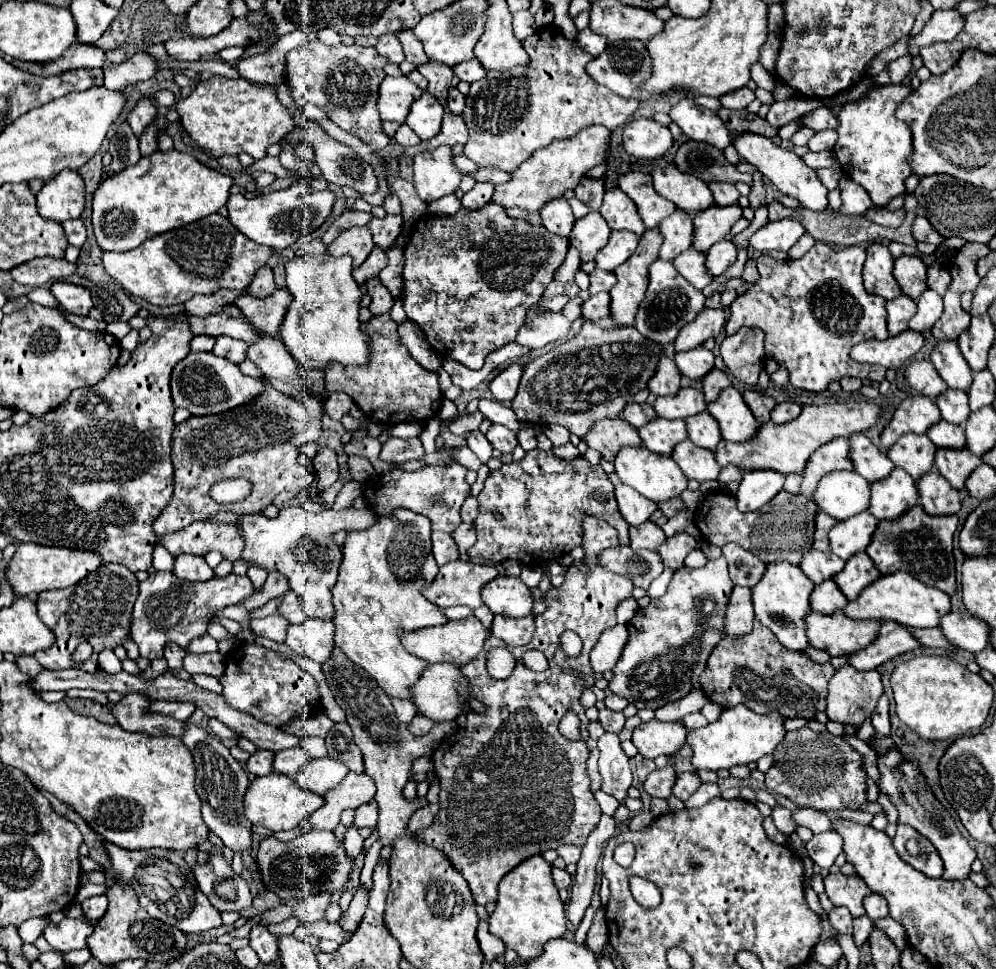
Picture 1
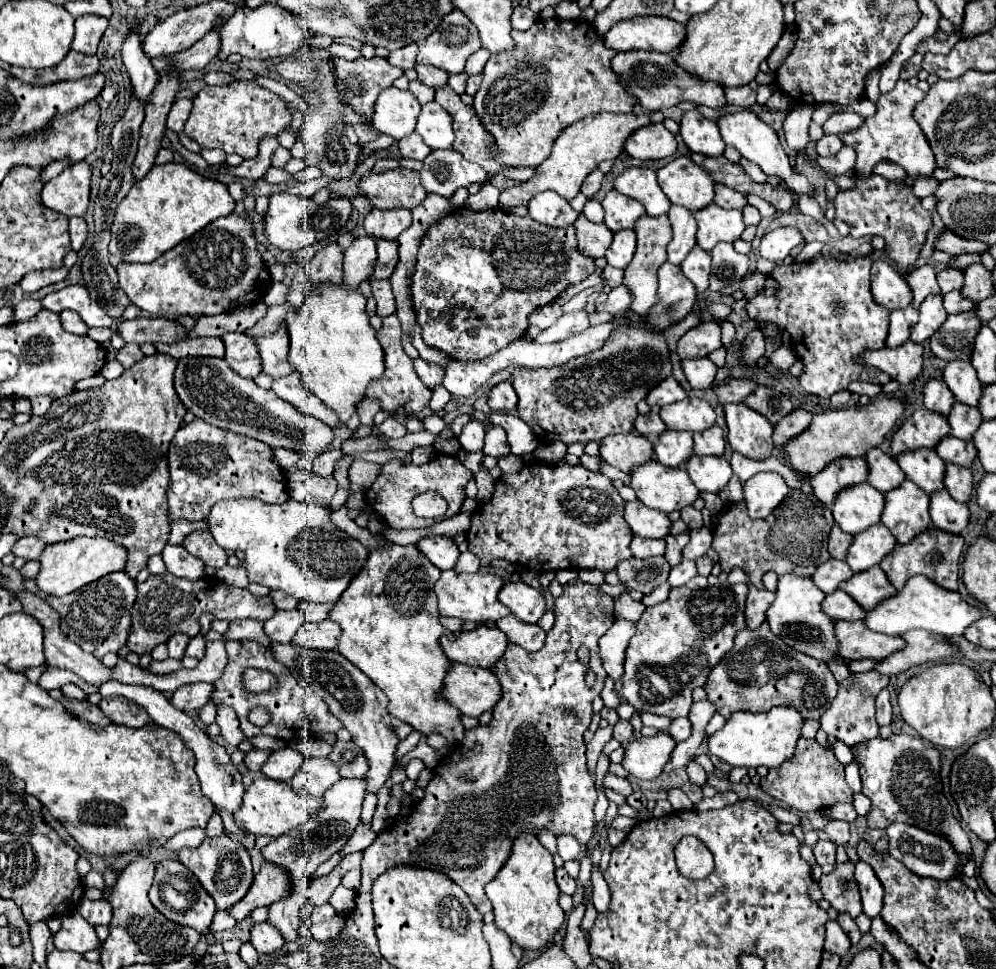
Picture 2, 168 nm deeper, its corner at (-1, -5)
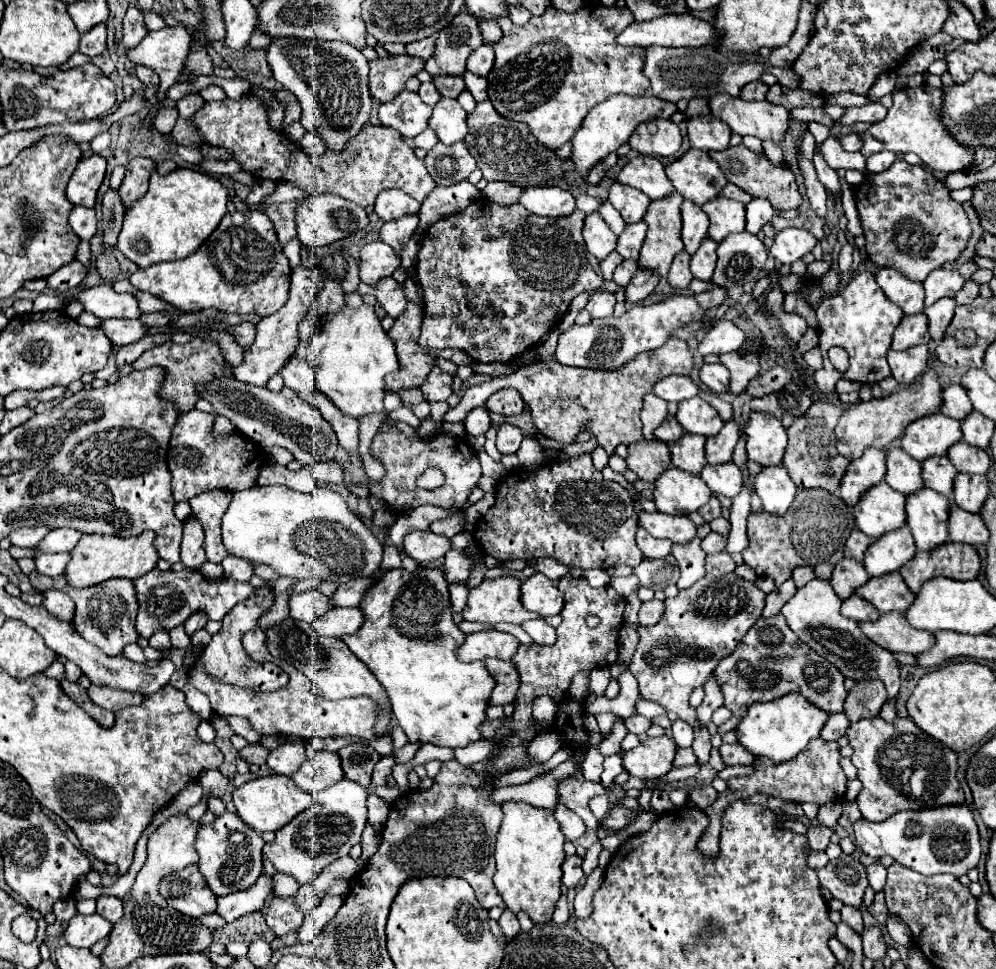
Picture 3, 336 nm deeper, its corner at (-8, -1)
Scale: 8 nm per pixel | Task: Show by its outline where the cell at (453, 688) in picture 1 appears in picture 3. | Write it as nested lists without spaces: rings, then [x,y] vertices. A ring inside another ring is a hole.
[[[488,658],[484,660],[490,676],[496,680],[496,688],[492,690],[490,696],[490,704],[512,704],[516,700],[516,692],[520,686],[520,678],[516,672],[516,666],[512,662],[504,662],[504,660],[496,660],[496,658]]]

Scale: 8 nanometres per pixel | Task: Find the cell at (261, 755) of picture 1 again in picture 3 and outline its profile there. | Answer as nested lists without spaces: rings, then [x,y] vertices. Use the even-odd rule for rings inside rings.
[[[250,744],[250,746],[246,746],[246,748],[240,750],[240,756],[246,758],[248,764],[256,764],[256,766],[266,764],[268,754],[270,754],[270,750],[266,750],[266,748],[260,746],[260,744]]]

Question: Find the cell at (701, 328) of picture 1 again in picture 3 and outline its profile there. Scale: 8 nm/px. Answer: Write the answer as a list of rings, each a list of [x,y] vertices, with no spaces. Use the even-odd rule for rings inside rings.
[[[722,318],[704,334],[704,338],[698,344],[698,352],[702,356],[732,352],[742,346],[742,340],[744,340],[742,330],[732,320]]]

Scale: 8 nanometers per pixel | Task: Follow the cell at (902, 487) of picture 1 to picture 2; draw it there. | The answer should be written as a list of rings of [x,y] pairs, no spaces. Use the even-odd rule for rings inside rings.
[[[905,480],[899,488],[885,494],[881,522],[893,532],[899,544],[913,540],[919,532],[931,528],[929,494],[911,480]]]

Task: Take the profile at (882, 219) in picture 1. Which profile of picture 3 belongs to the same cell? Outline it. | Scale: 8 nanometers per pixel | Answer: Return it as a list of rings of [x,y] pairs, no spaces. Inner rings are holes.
[[[832,136],[820,144],[820,150],[831,168],[860,170],[866,178],[854,188],[854,198],[866,238],[866,252],[874,264],[896,268],[910,280],[924,282],[932,270],[960,256],[970,236],[968,216],[962,204],[950,200],[948,188],[930,170],[898,158],[888,170],[872,174],[860,152],[846,152],[838,138]]]

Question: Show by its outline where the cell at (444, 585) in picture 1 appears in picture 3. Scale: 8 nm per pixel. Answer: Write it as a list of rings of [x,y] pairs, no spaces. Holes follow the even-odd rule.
[[[514,576],[484,578],[480,584],[470,588],[466,608],[462,612],[468,622],[514,622],[522,624],[524,620],[536,618],[534,612],[528,612],[520,604],[520,580]]]

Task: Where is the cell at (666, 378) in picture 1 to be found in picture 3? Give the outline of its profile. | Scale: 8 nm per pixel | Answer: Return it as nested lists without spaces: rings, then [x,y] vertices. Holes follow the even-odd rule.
[[[668,376],[668,378],[660,380],[660,382],[656,382],[652,392],[662,400],[682,402],[686,398],[696,396],[700,392],[700,388],[688,376]]]

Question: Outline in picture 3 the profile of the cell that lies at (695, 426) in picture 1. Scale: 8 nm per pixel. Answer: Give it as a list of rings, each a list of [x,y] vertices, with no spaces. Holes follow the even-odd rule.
[[[734,420],[724,422],[716,436],[706,438],[706,460],[710,464],[722,464],[732,460],[732,450],[740,438],[740,428]]]

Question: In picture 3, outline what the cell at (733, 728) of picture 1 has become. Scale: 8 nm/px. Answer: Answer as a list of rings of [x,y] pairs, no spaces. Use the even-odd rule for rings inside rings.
[[[792,692],[772,702],[752,704],[752,708],[748,708],[746,716],[740,720],[734,732],[738,742],[754,756],[766,756],[774,762],[788,762],[796,758],[806,748],[806,744],[820,734],[826,720],[828,714],[824,710],[804,700],[804,696]]]

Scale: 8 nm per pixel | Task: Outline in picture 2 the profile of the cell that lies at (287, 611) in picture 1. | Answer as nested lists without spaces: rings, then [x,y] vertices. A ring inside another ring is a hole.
[[[299,602],[299,610],[305,612],[309,622],[321,622],[325,618],[329,618],[329,610],[333,608],[333,604],[315,604],[315,602]]]

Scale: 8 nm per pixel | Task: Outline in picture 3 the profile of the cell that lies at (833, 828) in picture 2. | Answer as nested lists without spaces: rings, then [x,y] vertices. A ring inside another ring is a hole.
[[[966,804],[956,806],[956,808],[896,812],[888,820],[876,822],[876,824],[868,820],[858,820],[852,824],[852,828],[854,828],[856,846],[862,854],[868,854],[872,858],[880,858],[888,854],[896,862],[924,876],[952,874],[958,878],[966,874],[968,870],[976,868],[980,860],[978,826]]]

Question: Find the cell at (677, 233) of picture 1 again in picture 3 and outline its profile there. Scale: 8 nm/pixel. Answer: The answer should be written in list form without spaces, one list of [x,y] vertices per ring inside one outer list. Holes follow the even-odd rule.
[[[690,200],[682,202],[682,240],[684,250],[688,254],[694,254],[700,246],[700,242],[706,238],[708,232],[708,216],[702,212],[700,206],[692,204]]]

